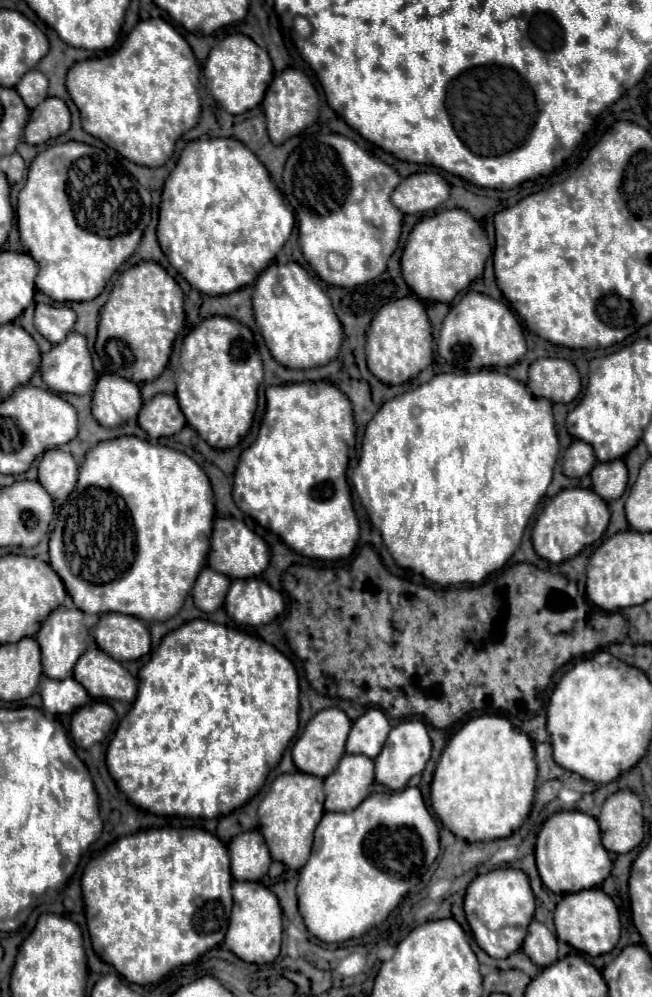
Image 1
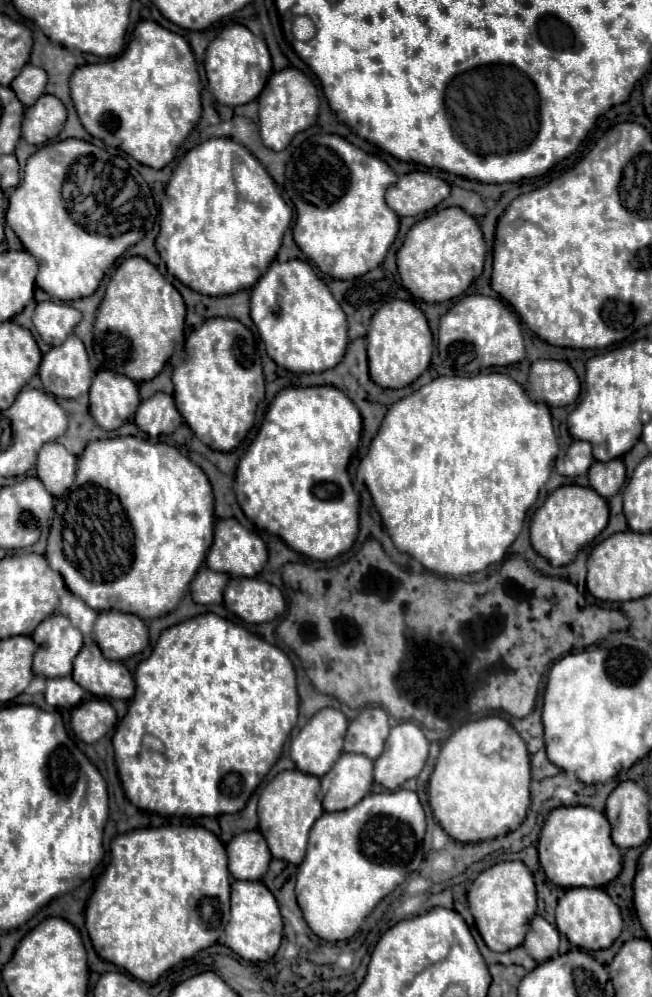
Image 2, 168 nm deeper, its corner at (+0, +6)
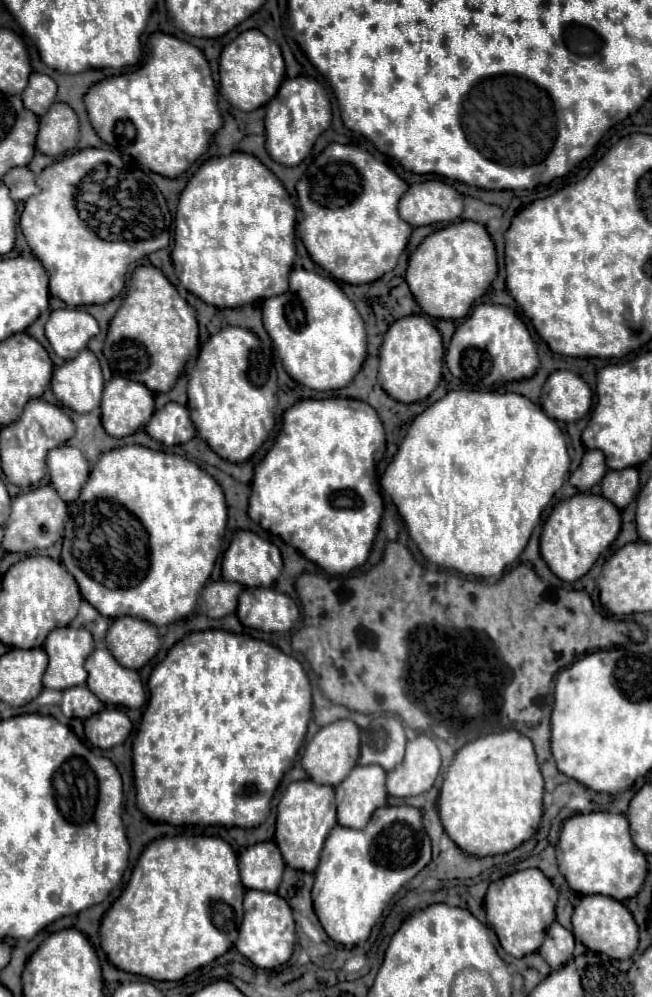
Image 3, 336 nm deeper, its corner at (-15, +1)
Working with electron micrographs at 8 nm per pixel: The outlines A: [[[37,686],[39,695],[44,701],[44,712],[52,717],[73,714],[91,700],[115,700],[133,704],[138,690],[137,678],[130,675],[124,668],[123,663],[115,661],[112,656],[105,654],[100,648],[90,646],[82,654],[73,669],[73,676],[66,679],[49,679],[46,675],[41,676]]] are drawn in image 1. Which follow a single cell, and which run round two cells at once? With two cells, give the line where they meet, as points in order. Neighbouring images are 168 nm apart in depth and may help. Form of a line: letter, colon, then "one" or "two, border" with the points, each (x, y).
A: two, border (72, 677), (83, 687), (92, 698)

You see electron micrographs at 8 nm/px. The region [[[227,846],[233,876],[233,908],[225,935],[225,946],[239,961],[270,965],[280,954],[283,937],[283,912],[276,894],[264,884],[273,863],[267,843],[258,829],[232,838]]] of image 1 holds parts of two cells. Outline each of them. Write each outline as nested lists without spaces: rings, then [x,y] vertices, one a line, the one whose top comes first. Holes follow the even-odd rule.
[[[258,829],[236,835],[226,846],[235,882],[264,881],[273,859]]]
[[[233,882],[233,908],[225,935],[225,946],[239,961],[270,965],[280,954],[283,912],[276,894],[261,882]]]

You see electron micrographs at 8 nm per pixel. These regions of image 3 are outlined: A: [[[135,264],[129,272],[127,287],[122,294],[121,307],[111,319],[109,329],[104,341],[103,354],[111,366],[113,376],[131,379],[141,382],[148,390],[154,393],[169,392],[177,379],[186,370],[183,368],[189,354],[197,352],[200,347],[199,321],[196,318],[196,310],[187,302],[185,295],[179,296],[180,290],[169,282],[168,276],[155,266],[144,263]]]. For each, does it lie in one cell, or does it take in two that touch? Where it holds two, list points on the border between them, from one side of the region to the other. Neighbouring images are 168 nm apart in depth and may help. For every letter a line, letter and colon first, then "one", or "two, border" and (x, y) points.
A: one

